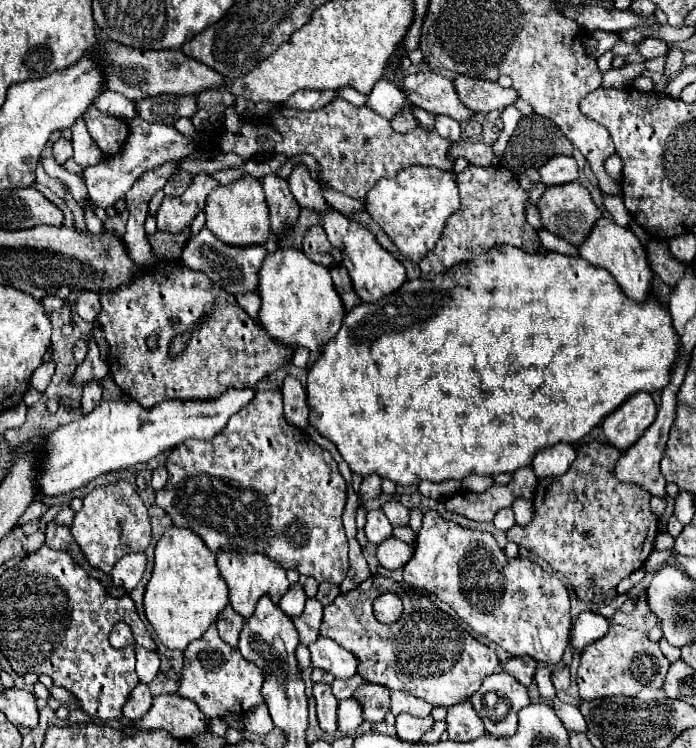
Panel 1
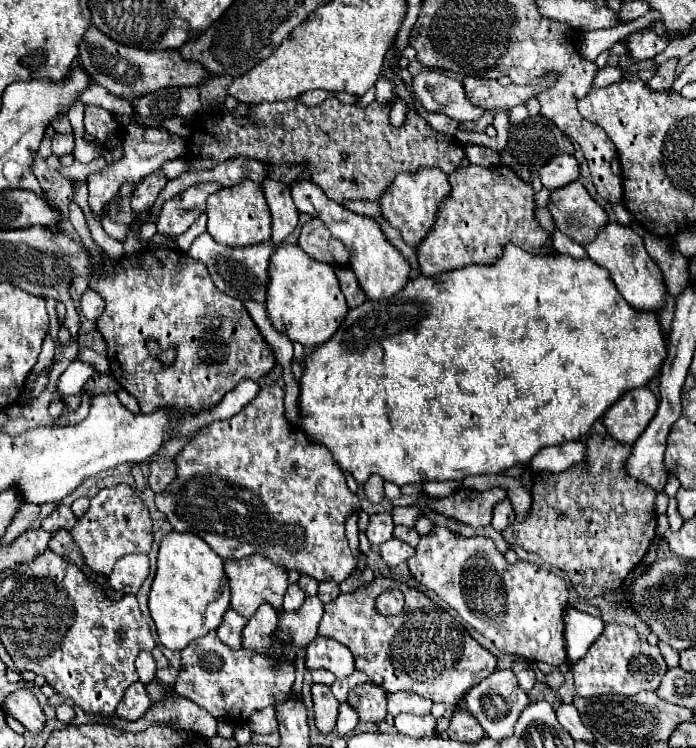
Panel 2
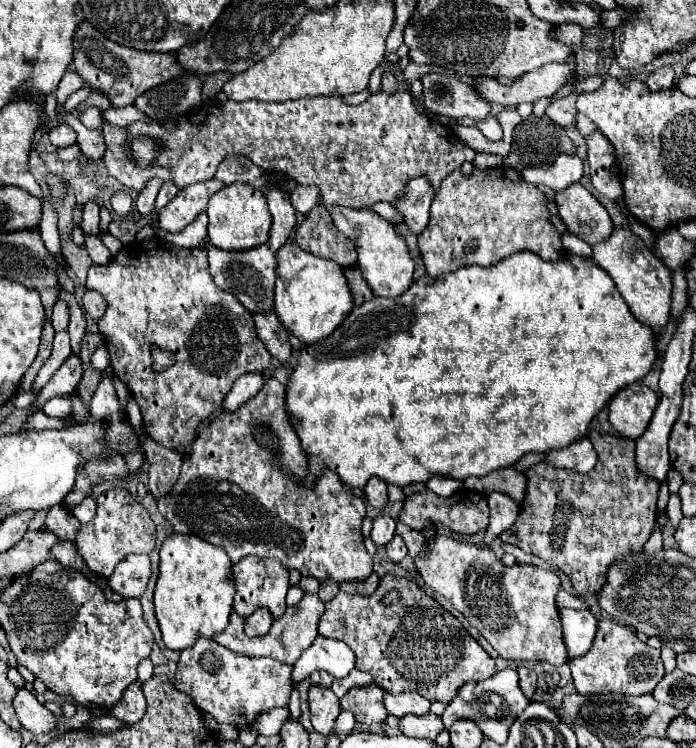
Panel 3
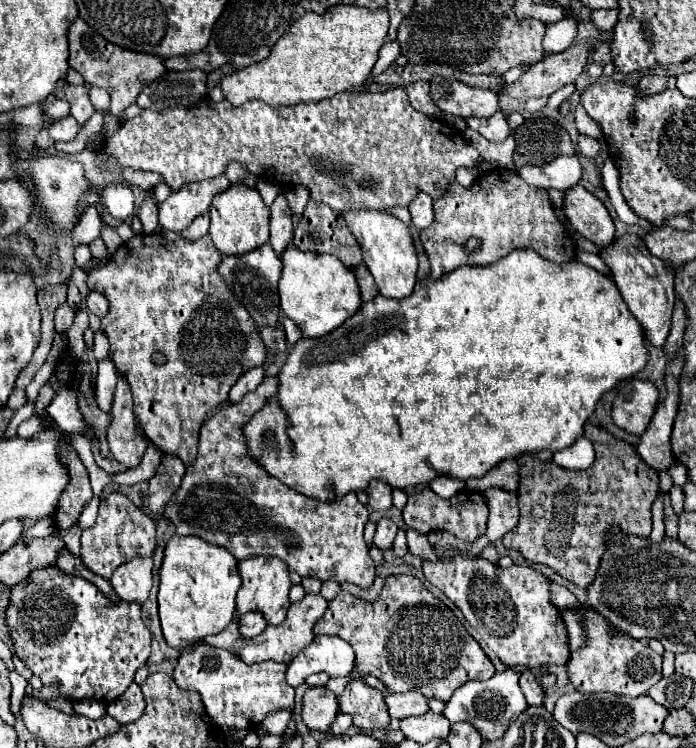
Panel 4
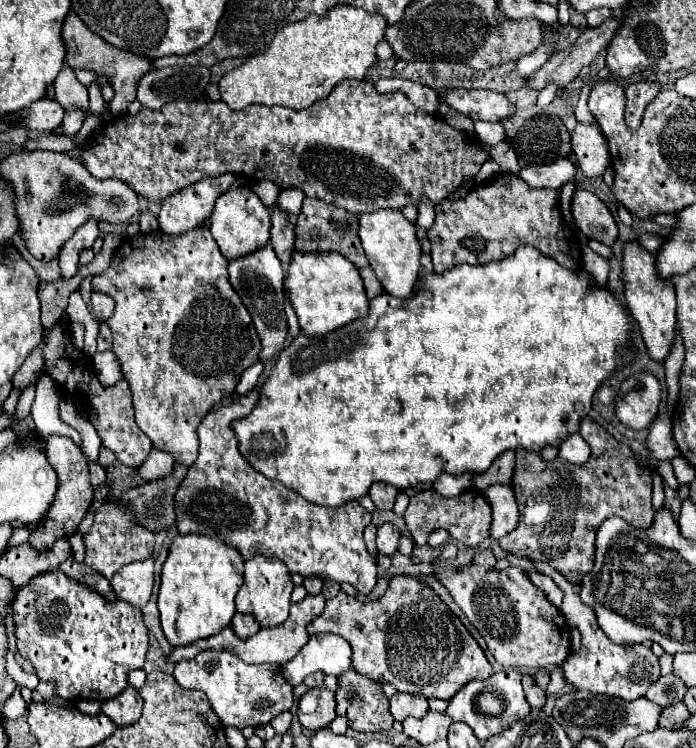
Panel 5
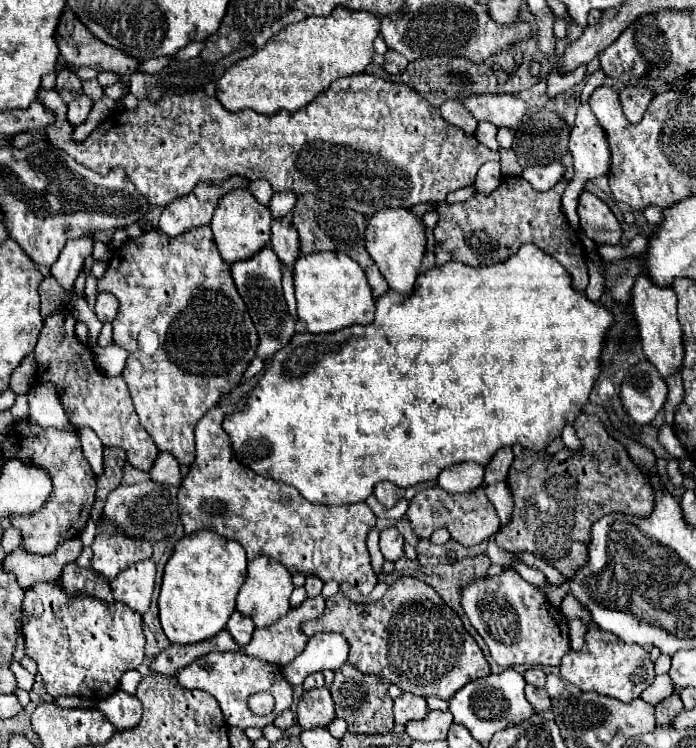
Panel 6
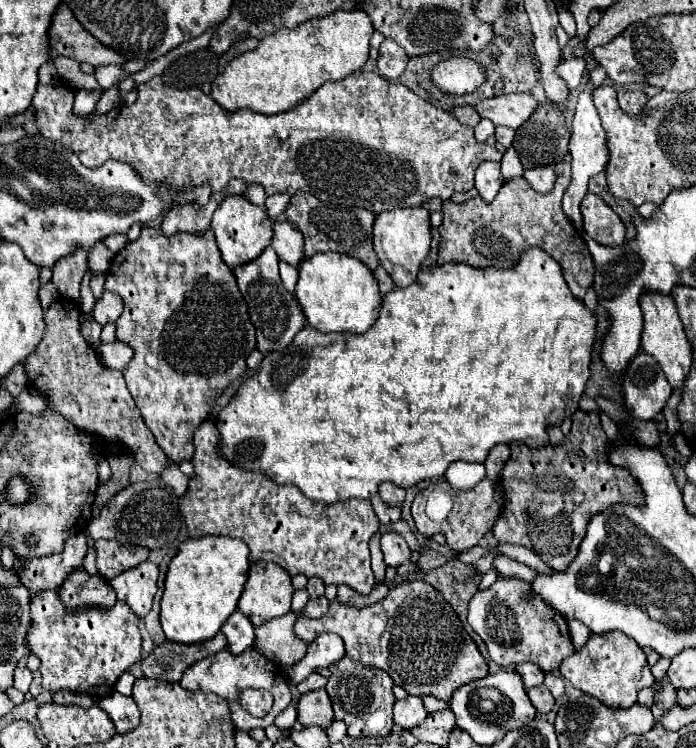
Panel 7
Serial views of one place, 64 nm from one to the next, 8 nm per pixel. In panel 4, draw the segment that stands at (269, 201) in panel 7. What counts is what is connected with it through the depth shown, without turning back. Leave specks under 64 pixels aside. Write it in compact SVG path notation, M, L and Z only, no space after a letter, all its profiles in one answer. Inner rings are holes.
M296 186L296 188L288 190L288 192L284 192L284 198L286 198L286 202L288 202L288 206L290 206L290 210L294 214L302 214L304 206L308 202L308 190L302 188L302 186Z

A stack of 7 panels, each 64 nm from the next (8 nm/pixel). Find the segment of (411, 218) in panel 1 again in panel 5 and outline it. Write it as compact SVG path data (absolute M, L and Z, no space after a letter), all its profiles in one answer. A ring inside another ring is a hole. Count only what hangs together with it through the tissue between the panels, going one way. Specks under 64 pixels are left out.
M422 198L420 204L418 204L418 220L416 220L416 224L426 228L426 230L432 228L432 224L434 224L434 204L428 202L426 198Z

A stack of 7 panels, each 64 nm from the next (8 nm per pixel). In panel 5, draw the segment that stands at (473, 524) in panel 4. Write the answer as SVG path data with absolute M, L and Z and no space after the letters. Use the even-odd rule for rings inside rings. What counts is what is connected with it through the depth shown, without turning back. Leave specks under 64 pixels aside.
M424 490L410 498L410 504L404 512L408 530L418 546L424 546L430 532L444 528L450 532L450 536L458 542L464 542L466 546L478 546L490 536L490 524L492 524L492 510L486 502L486 498L478 492L462 492L456 498L440 496L436 490Z

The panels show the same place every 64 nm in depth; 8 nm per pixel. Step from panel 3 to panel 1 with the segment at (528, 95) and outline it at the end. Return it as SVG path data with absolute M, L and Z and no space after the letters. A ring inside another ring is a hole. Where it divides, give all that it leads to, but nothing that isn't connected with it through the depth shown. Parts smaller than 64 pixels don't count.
M458 76L454 80L458 98L472 110L488 114L492 110L504 110L518 100L514 88L502 88L498 82Z

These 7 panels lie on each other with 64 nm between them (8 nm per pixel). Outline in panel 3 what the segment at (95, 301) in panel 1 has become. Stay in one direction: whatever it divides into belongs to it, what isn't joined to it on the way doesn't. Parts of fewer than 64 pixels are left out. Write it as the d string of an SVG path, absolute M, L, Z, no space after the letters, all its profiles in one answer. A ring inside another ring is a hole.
M86 290L84 298L82 298L82 306L84 306L84 312L88 316L92 316L94 320L102 318L106 312L106 300L102 298L102 294L98 294L94 290Z

